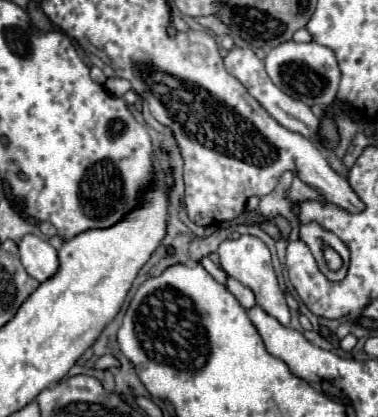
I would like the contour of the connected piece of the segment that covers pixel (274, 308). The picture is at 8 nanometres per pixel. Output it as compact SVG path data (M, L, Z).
M241 235L239 239L227 239L219 245L219 259L221 259L219 263L225 273L229 273L233 279L247 285L255 293L255 301L259 307L263 307L265 313L275 317L281 325L289 327L291 313L285 303L285 295L277 283L277 277L275 277L275 271L271 265L271 253L261 239L251 237L251 235Z

